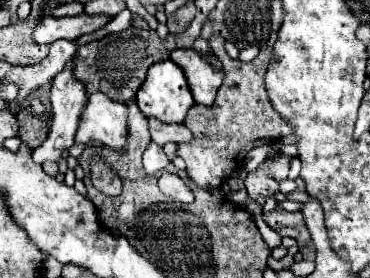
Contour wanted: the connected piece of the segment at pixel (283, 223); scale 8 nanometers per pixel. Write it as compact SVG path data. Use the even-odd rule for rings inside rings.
M276 208L270 216L264 216L264 220L280 236L296 238L304 260L314 260L314 244L300 212L286 212L284 208Z

